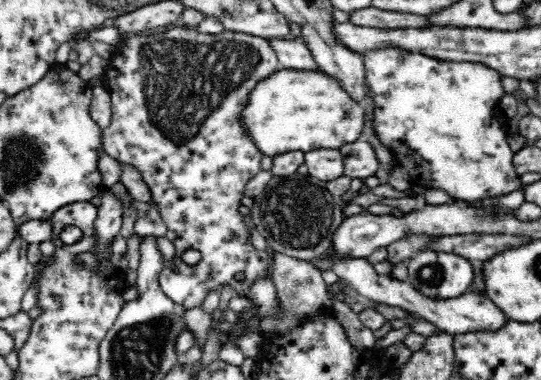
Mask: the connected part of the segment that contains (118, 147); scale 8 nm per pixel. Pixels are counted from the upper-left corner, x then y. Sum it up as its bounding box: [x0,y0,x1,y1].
[101,26,280,309]

